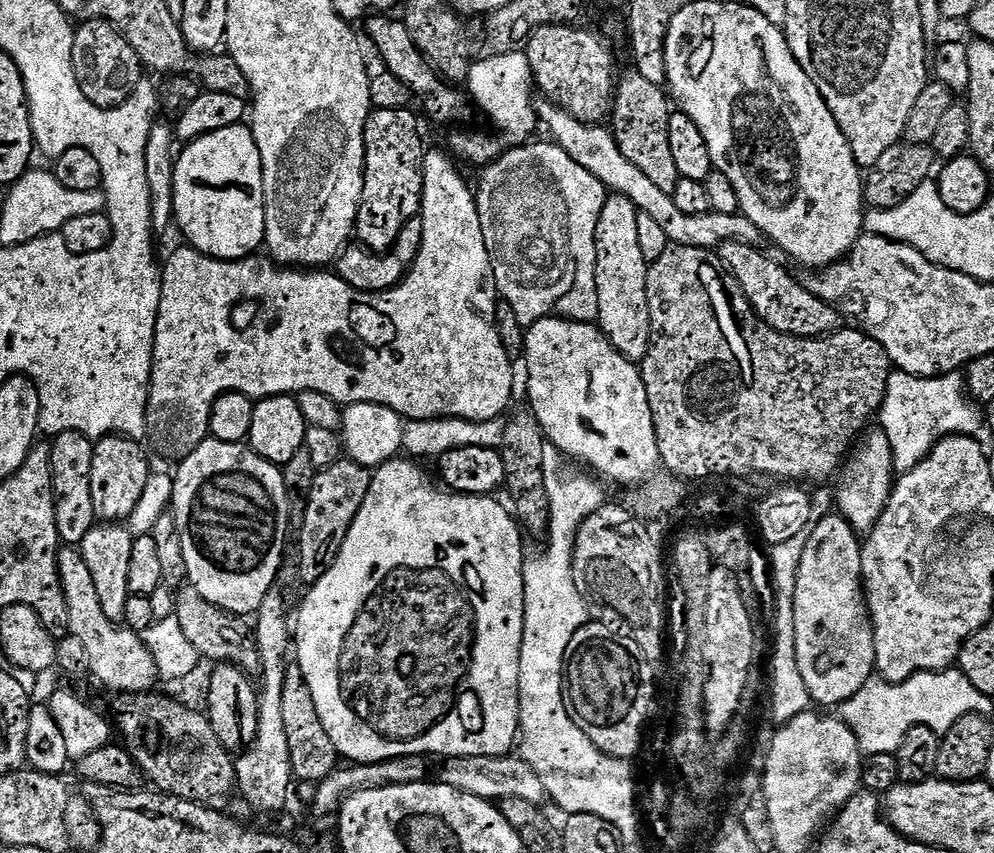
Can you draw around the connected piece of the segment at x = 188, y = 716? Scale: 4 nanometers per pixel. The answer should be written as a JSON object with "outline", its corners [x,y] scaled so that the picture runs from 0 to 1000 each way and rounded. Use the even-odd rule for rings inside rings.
{"outline":[[[129,814],[117,825],[115,853],[125,862],[124,873],[137,890],[142,906],[154,914],[162,930],[201,943],[204,947],[228,948],[238,927],[234,883],[228,882],[215,860],[208,838],[196,835],[181,821],[157,814]]]}

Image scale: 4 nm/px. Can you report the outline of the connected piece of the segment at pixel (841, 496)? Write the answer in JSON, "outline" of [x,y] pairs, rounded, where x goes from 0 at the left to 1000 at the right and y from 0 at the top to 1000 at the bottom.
{"outline":[[[873,499],[866,506],[863,515],[857,521],[847,547],[844,550],[844,560],[845,564],[839,567],[840,594],[843,597],[844,604],[848,605],[853,615],[863,626],[873,625],[883,612],[883,607],[895,584],[899,566],[898,533],[895,517],[886,499]]]}

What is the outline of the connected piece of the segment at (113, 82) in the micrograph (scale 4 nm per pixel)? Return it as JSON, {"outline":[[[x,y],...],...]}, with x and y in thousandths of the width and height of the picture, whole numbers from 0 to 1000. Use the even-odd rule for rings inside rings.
{"outline":[[[86,23],[76,33],[74,40],[74,87],[82,110],[100,127],[117,127],[125,122],[135,110],[143,93],[143,76],[135,54],[105,23]]]}

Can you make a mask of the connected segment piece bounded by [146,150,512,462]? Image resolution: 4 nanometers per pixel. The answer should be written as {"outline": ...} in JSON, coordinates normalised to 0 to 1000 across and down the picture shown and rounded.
{"outline":[[[447,178],[427,179],[427,226],[423,233],[423,297],[418,297],[410,315],[410,322],[396,338],[388,342],[358,342],[344,326],[330,317],[299,317],[293,312],[279,309],[273,302],[258,305],[217,305],[213,300],[204,300],[192,288],[177,291],[166,304],[161,320],[161,358],[155,387],[155,415],[153,416],[153,442],[149,454],[149,504],[148,519],[153,519],[152,529],[165,539],[180,542],[194,530],[203,517],[210,515],[209,491],[215,471],[228,460],[242,460],[255,467],[267,464],[288,464],[316,457],[336,467],[344,476],[352,474],[383,474],[396,481],[407,494],[465,491],[486,494],[501,491],[512,482],[511,472],[515,469],[515,422],[507,409],[507,399],[499,386],[499,356],[501,343],[499,327],[489,293],[489,279],[485,279],[485,260],[481,256],[481,242],[476,222],[471,220],[465,203],[459,192]]]}

